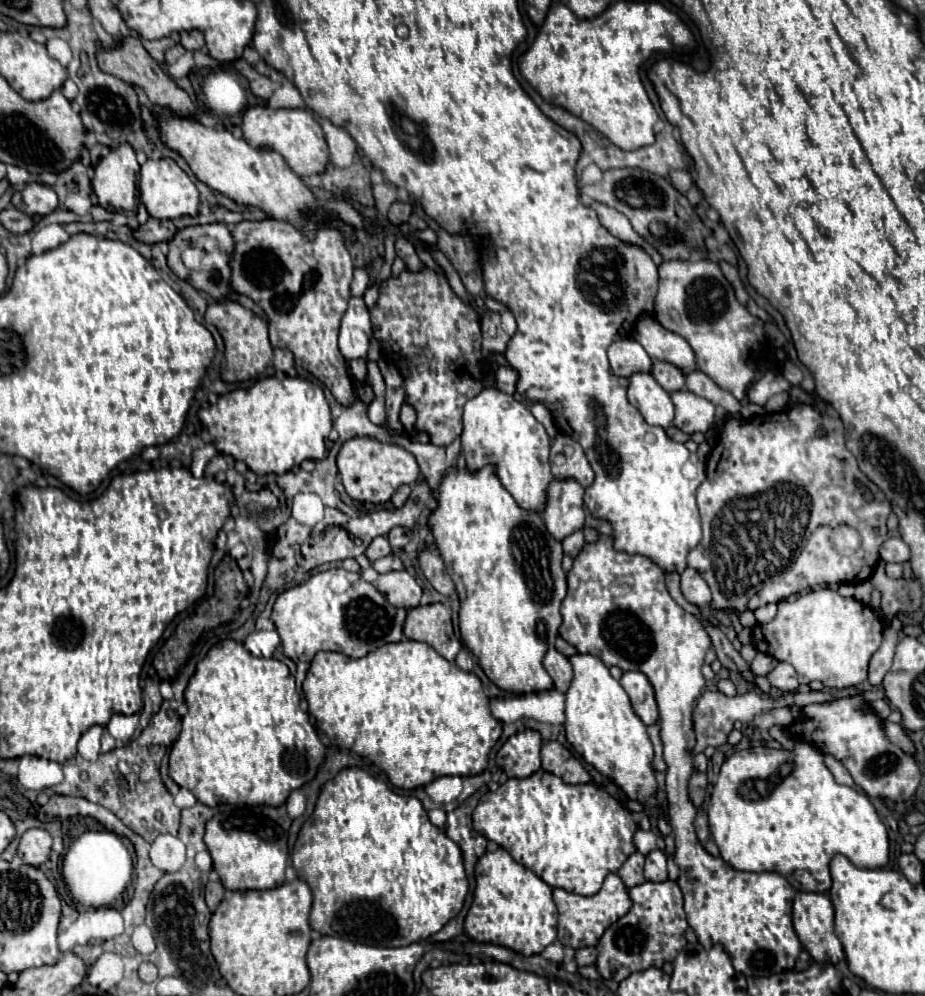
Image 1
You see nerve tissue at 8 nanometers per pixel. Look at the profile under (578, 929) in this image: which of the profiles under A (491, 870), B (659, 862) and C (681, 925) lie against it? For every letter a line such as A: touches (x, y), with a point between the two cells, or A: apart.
A: touches (557, 914)
B: apart
C: touches (618, 918)

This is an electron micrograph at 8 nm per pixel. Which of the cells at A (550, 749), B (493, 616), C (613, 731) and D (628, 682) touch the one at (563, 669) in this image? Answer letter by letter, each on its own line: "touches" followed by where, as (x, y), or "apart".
A: apart
B: touches (546, 669)
C: touches (573, 673)
D: apart

